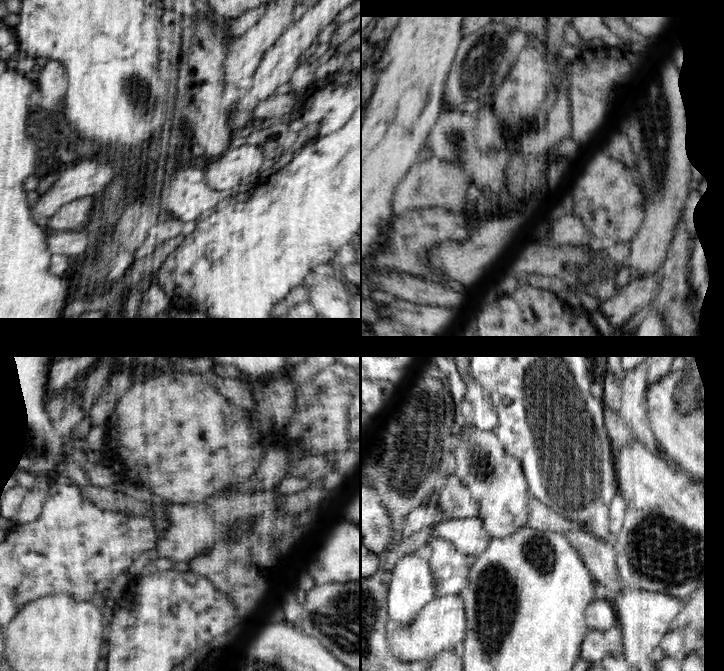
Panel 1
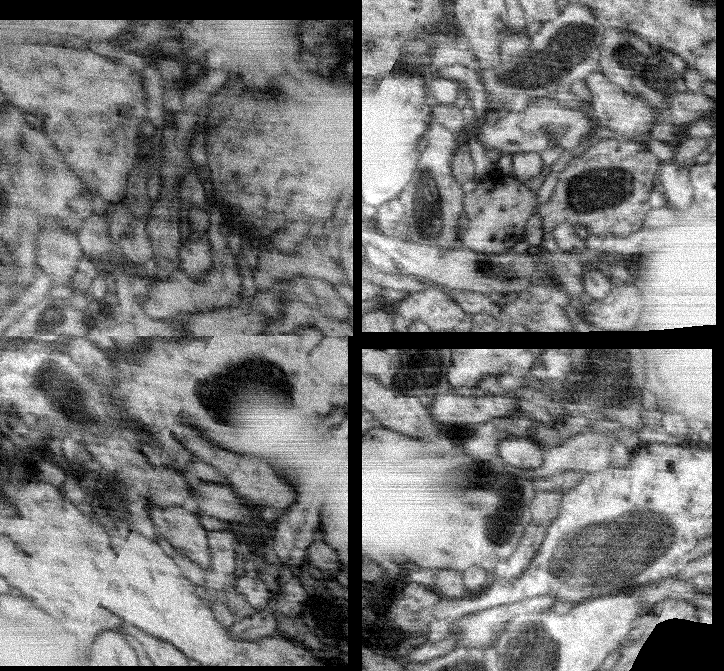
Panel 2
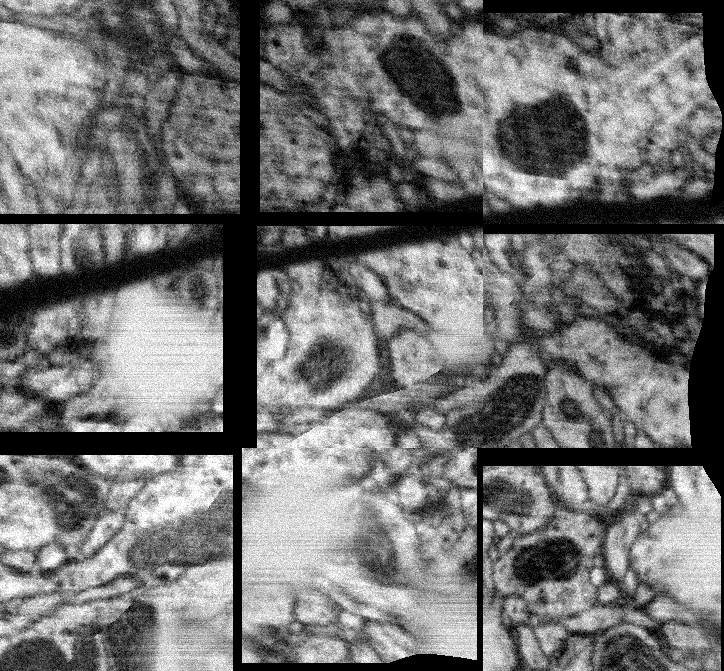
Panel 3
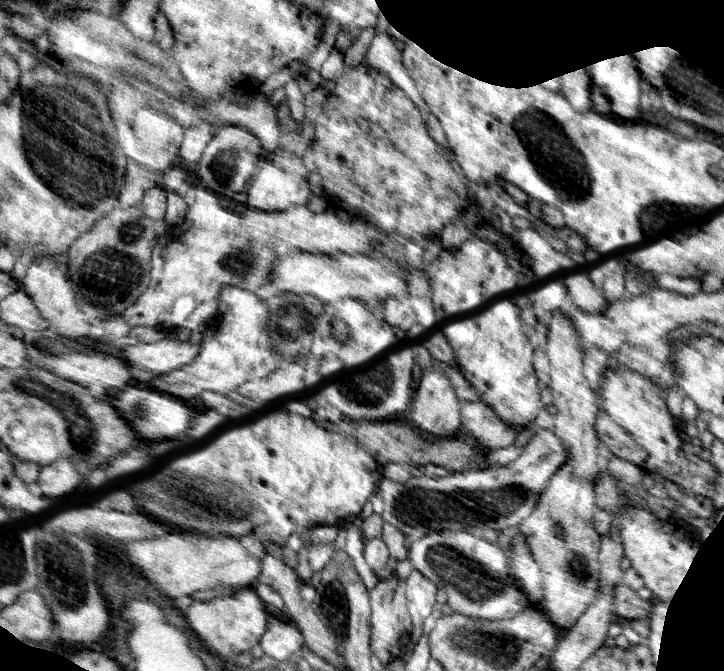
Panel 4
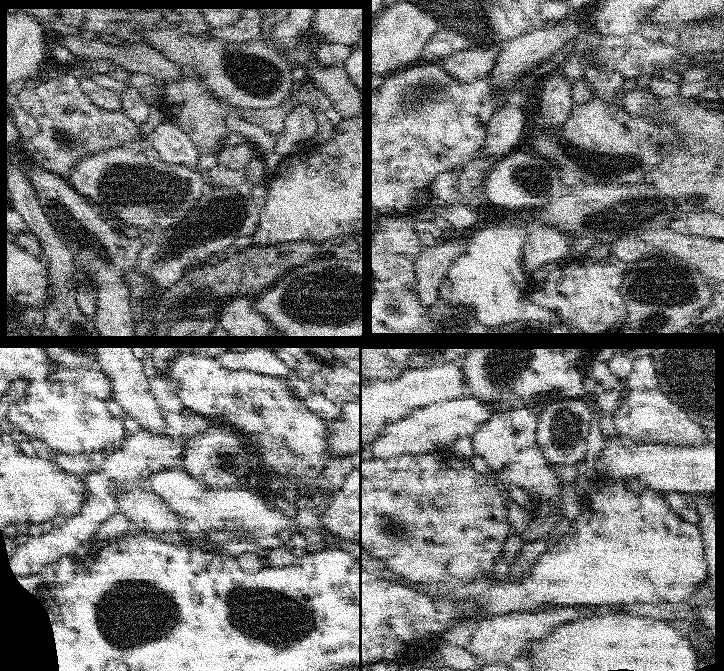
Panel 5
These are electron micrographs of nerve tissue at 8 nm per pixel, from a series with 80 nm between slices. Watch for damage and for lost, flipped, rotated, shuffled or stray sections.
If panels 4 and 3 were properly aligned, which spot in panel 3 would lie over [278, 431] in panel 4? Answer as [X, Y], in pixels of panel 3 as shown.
[226, 463]

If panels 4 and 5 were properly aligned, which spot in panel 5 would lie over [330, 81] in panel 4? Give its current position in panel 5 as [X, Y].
[507, 550]

